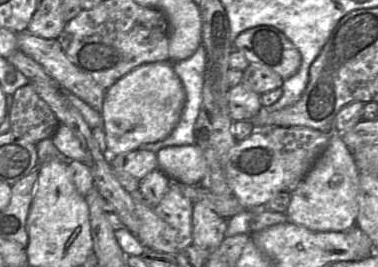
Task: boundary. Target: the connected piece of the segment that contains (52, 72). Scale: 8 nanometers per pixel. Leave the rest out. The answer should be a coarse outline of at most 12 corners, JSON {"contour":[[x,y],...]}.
{"contour":[[16,34],[19,51],[102,114],[107,89],[57,39]]}

